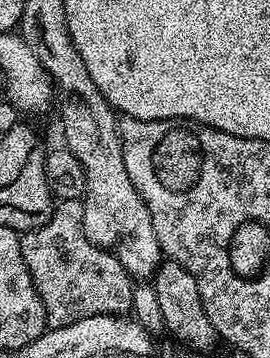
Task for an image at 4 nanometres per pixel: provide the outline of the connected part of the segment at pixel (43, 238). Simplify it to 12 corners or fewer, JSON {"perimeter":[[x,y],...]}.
{"perimeter":[[55,203],[20,250],[49,327],[131,311],[135,281]]}

